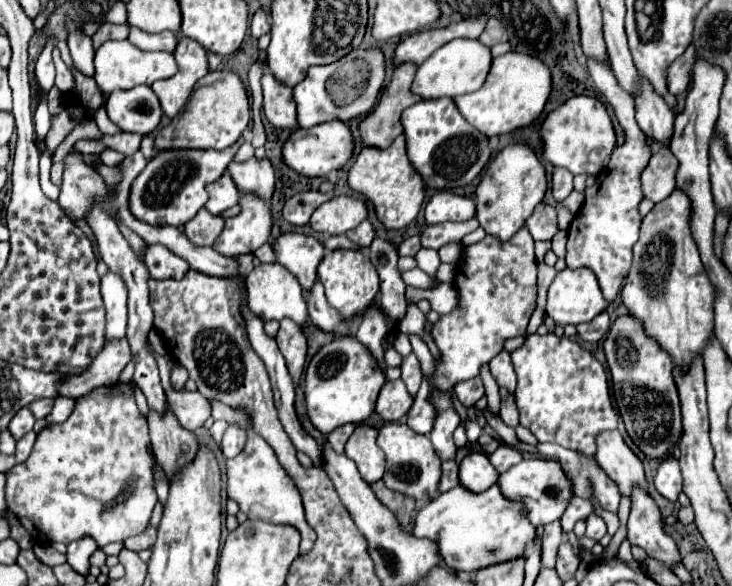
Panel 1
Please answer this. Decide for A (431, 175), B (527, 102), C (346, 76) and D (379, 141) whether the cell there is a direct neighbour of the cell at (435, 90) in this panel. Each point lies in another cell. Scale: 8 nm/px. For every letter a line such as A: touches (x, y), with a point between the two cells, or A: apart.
A: touches (437, 98)
B: touches (480, 86)
C: apart
D: touches (411, 85)

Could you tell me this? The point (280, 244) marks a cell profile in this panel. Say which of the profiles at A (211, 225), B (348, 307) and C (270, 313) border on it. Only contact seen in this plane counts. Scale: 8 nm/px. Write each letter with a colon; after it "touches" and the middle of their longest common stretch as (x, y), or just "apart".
A: apart
B: touches (318, 264)
C: touches (294, 275)

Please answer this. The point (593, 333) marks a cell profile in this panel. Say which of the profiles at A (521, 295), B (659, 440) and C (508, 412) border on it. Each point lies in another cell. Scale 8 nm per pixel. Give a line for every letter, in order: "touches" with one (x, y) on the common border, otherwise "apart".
A: apart
B: touches (607, 333)
C: apart

